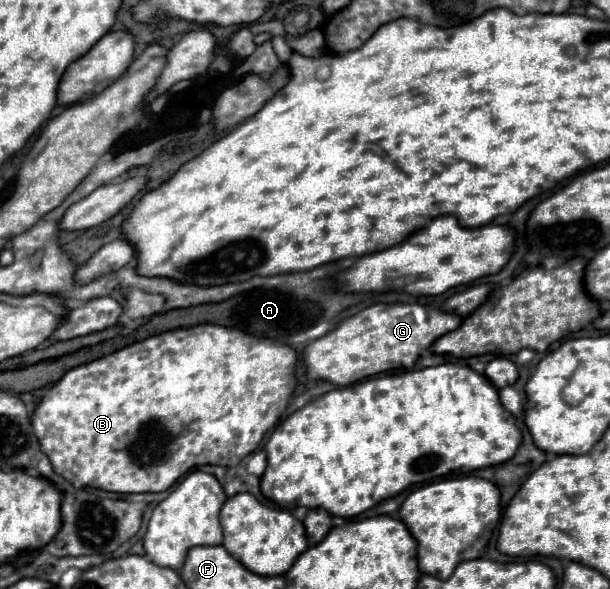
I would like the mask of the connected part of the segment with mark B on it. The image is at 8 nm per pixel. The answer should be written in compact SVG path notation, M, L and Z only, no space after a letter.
M202 323L190 329L172 329L154 337L148 337L140 343L132 343L112 355L102 359L78 365L70 369L56 385L52 385L46 395L42 397L38 409L32 415L34 433L42 445L42 451L48 455L54 471L68 479L76 489L80 487L98 487L112 493L158 493L168 491L180 477L184 477L190 469L200 465L222 465L222 467L236 467L246 455L256 451L266 431L274 429L290 405L294 395L294 387L298 385L296 377L298 369L298 353L284 343L276 343L268 337L250 335L238 327L222 327L214 323Z

